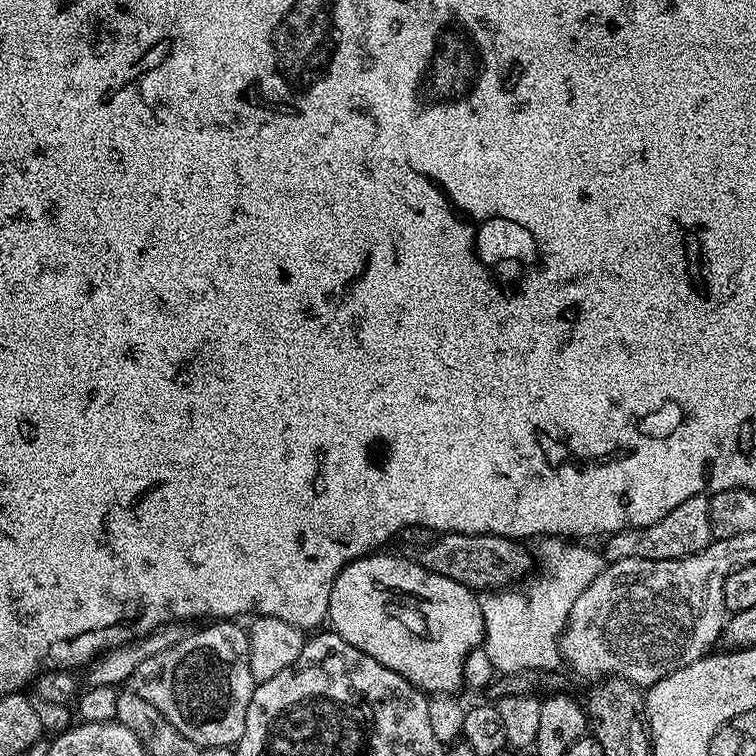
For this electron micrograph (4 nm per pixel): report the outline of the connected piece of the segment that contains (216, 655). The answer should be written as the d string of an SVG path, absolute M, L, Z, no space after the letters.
M210 622L206 628L197 632L189 631L174 646L146 658L134 670L130 686L178 734L190 738L200 749L205 748L232 748L242 738L242 730L246 730L246 710L250 710L250 698L256 689L257 680L250 674L248 665L248 634L243 627L239 628L236 622Z

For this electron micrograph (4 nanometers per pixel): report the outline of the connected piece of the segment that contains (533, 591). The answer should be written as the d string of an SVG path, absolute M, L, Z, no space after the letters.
M544 538L539 544L538 571L527 583L503 590L488 590L479 597L484 623L482 646L493 669L500 674L522 671L547 674L551 668L561 667L560 635L568 624L570 610L574 610L578 594L582 594L606 566L603 555L597 549L595 552L587 548L584 542Z

